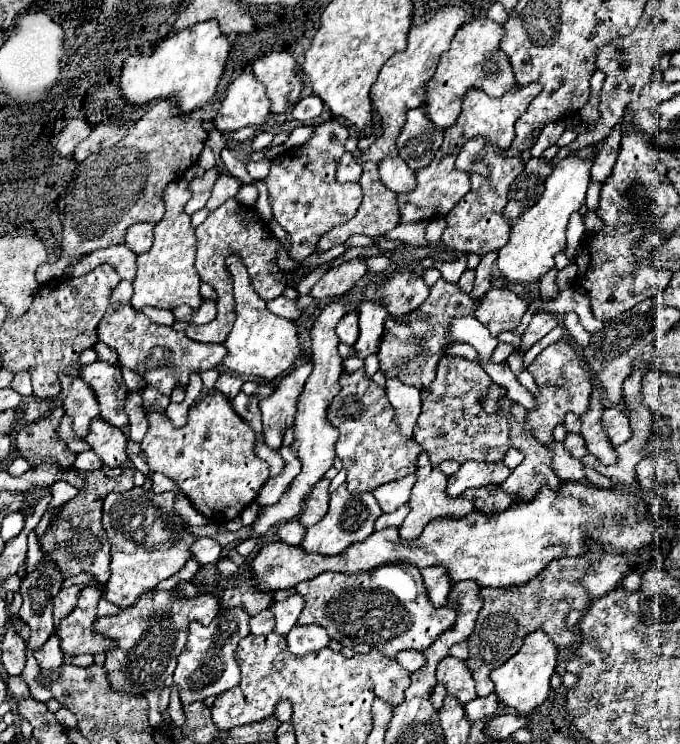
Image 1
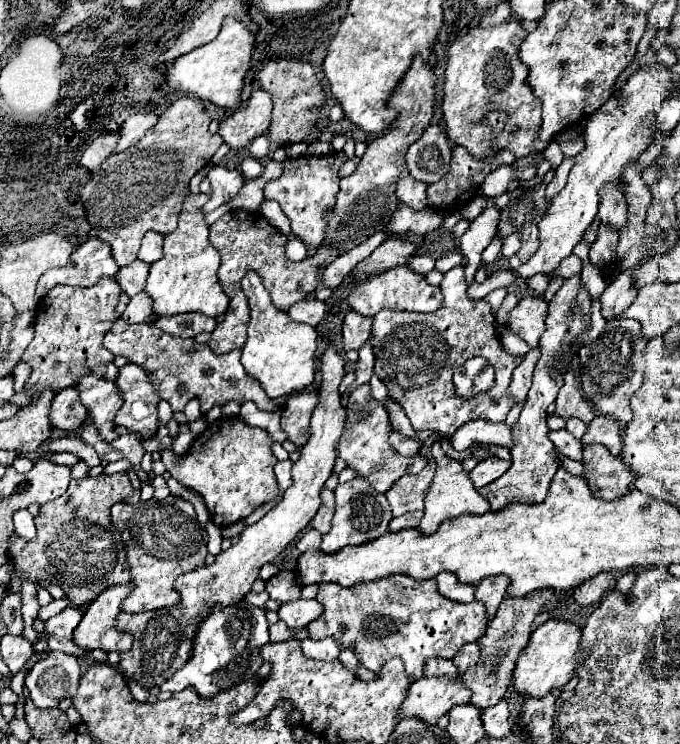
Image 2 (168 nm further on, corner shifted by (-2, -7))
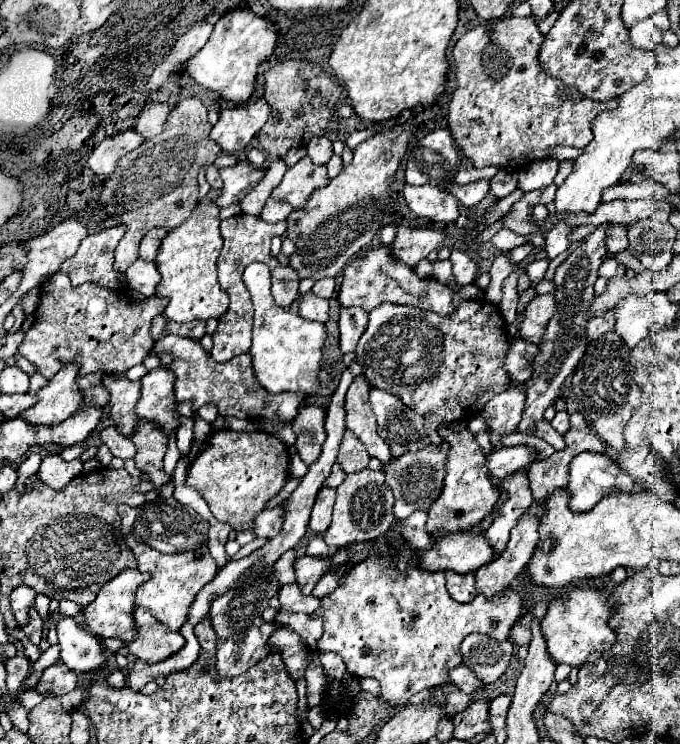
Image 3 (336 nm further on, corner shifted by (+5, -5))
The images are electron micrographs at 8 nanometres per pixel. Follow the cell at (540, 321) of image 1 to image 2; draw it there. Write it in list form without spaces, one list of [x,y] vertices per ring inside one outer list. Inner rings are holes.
[[[539,347],[529,349],[527,355],[523,357],[523,361],[513,371],[513,381],[511,381],[511,389],[509,389],[513,399],[517,399],[517,401],[527,399],[527,391],[531,387],[531,373],[533,373],[533,367],[535,367],[537,359],[539,359]]]

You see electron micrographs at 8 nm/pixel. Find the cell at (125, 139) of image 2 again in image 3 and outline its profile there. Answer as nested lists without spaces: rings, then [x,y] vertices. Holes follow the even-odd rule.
[[[158,103],[146,111],[142,111],[138,115],[138,123],[136,123],[136,131],[144,137],[144,139],[150,139],[158,133],[162,133],[164,129],[164,123],[166,123],[166,117],[170,115],[172,107],[168,103]]]

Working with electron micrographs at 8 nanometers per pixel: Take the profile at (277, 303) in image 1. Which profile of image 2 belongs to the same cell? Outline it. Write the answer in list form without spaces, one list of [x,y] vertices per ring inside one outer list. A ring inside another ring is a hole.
[[[303,299],[303,301],[297,301],[295,305],[291,305],[291,309],[287,313],[293,321],[307,323],[307,325],[317,325],[325,315],[325,303],[317,301],[317,299],[311,299],[311,301]]]

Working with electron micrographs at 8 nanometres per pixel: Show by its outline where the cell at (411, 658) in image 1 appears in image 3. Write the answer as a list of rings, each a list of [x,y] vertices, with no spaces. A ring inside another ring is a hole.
[[[460,665],[454,671],[450,671],[450,683],[454,683],[456,687],[460,687],[460,691],[464,691],[464,693],[474,693],[480,687],[484,687],[484,683],[468,667],[464,667],[464,665]]]

